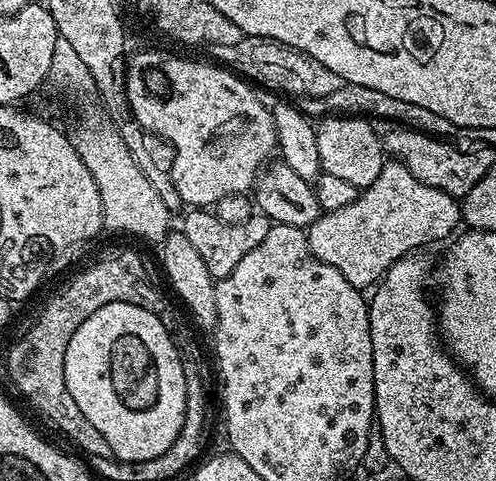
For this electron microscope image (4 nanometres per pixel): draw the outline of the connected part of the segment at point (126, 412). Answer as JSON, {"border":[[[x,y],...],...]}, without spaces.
{"border":[[[107,303],[95,311],[83,323],[79,323],[79,331],[71,335],[71,343],[67,343],[67,359],[63,363],[63,375],[67,379],[67,391],[71,391],[71,399],[75,399],[75,404],[79,406],[79,411],[87,415],[91,427],[96,427],[99,435],[107,439],[107,447],[113,457],[121,461],[139,461],[154,459],[155,456],[163,456],[169,447],[176,441],[176,437],[183,427],[185,413],[185,383],[184,383],[184,363],[182,354],[177,350],[177,345],[173,342],[173,335],[170,326],[164,325],[157,316],[135,303]]]}

